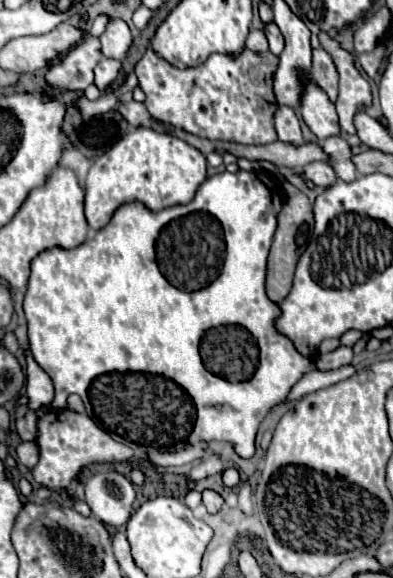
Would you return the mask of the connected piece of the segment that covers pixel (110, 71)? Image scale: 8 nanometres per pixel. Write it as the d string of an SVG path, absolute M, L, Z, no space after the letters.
M103 58L95 68L95 86L99 90L105 90L117 78L119 70L121 70L121 62L119 60Z

